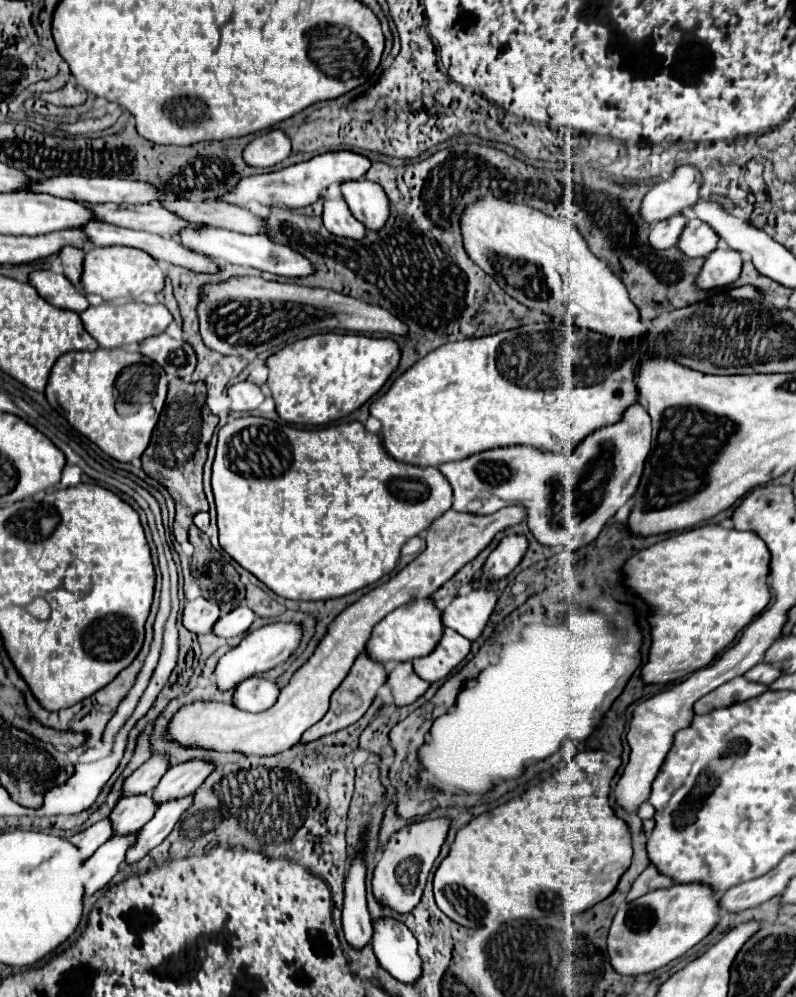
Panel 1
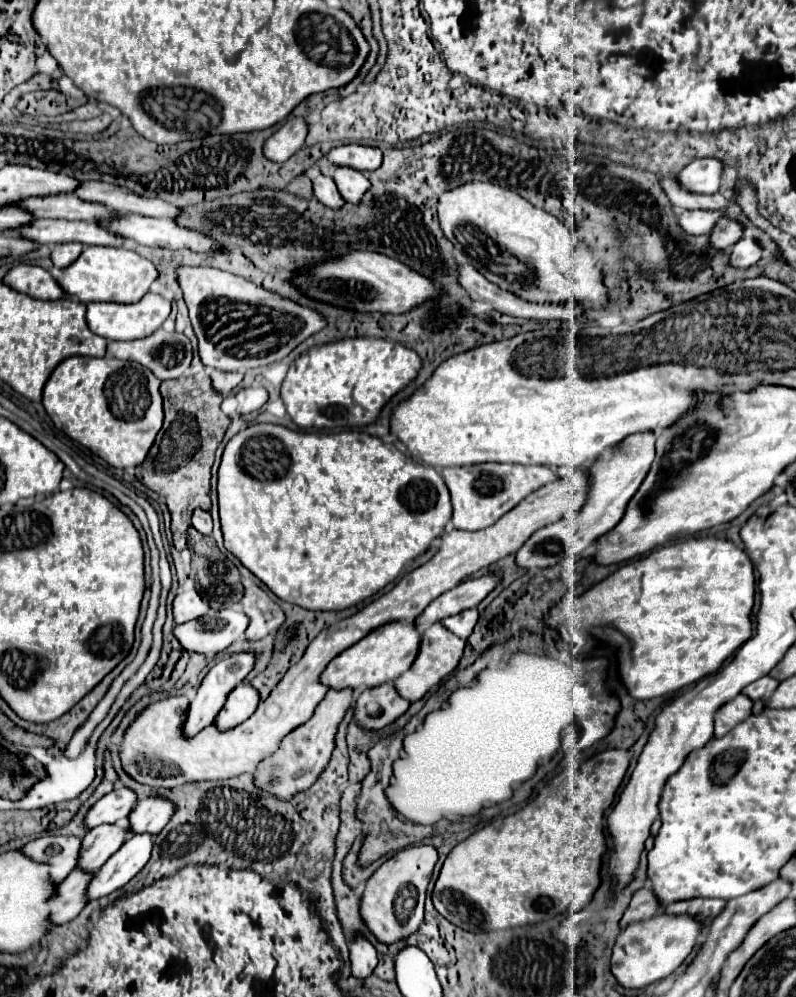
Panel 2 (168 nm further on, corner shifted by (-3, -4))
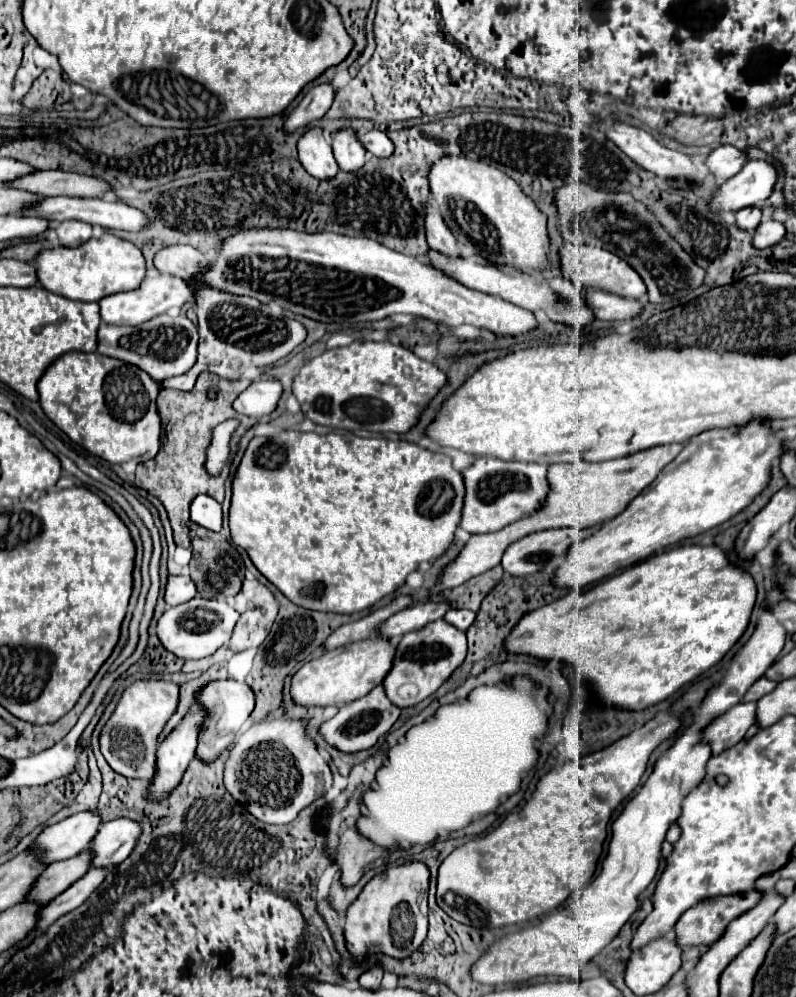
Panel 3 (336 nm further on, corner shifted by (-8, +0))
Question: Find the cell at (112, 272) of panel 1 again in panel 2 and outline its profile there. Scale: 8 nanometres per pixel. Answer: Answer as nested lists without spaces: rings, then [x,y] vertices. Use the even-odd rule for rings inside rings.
[[[85,246],[81,256],[69,264],[61,276],[57,276],[57,284],[61,290],[83,302],[121,302],[121,304],[131,304],[139,300],[143,294],[149,292],[151,282],[157,278],[155,266],[139,256],[137,252],[131,252],[127,248],[115,248],[115,246]]]

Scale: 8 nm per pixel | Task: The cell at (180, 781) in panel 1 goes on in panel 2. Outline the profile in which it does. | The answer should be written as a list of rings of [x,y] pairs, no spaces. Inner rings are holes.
[[[139,800],[137,806],[129,812],[129,832],[135,834],[157,834],[169,822],[169,812],[173,804],[169,800]]]

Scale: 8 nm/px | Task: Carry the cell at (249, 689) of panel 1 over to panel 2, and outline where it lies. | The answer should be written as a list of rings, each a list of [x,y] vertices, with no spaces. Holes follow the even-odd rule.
[[[239,684],[229,692],[225,706],[215,718],[215,726],[219,730],[227,730],[233,728],[235,724],[245,722],[257,710],[257,704],[259,704],[257,690],[251,688],[251,684]]]

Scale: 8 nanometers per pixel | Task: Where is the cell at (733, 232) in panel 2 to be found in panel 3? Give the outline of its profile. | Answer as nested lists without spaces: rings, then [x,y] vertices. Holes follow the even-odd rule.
[[[758,206],[752,208],[742,208],[740,212],[736,212],[736,226],[738,228],[746,228],[746,230],[754,230],[762,220],[762,212]]]

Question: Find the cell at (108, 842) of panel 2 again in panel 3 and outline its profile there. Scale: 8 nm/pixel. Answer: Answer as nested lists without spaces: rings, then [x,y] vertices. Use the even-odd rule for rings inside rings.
[[[88,846],[84,852],[70,860],[58,860],[58,864],[50,864],[40,880],[34,884],[28,900],[50,902],[58,894],[62,894],[70,884],[80,880],[90,868],[94,860],[94,850]]]

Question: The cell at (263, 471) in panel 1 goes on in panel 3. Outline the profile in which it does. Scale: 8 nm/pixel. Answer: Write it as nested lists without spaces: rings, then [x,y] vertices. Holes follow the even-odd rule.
[[[314,424],[310,432],[298,432],[292,427],[282,430],[274,438],[254,436],[236,468],[232,480],[232,500],[230,500],[230,534],[236,546],[242,546],[252,564],[294,604],[320,610],[320,612],[336,612],[336,614],[352,614],[370,608],[380,598],[394,592],[398,586],[404,584],[406,576],[418,568],[420,562],[428,562],[444,554],[444,550],[452,544],[456,526],[460,522],[462,512],[462,498],[464,498],[464,482],[458,470],[452,468],[452,460],[446,454],[434,454],[430,450],[420,448],[418,444],[404,442],[404,440],[388,440],[388,438],[364,438],[348,432],[340,434],[329,428]]]

